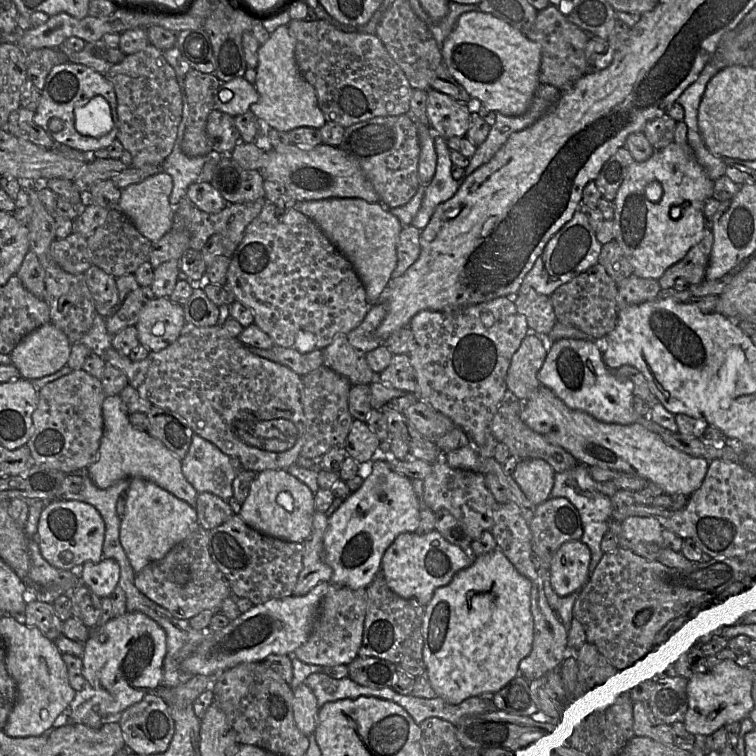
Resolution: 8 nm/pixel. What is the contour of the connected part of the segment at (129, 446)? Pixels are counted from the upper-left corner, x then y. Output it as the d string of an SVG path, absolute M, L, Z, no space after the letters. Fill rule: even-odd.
M106 395L102 404L102 412L103 435L98 458L86 469L86 473L95 486L107 489L122 479L140 477L155 483L195 508L199 493L185 478L182 472L182 460L176 457L159 439L131 424L129 412L121 397Z

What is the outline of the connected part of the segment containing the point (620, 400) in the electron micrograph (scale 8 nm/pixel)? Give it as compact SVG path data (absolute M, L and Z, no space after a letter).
M560 339L553 342L538 372L538 380L571 409L586 412L604 423L636 423L640 416L633 407L634 383L617 377L606 366L602 346L598 342L594 339Z

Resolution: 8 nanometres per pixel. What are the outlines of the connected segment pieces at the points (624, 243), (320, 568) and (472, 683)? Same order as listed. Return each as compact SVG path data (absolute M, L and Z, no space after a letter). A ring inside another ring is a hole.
M676 142L655 151L647 161L634 161L629 166L613 201L615 206L613 236L629 260L633 274L658 280L670 266L685 257L703 237L704 206L707 199L713 197L713 191L714 181L708 177L705 169L698 163L692 149L686 151ZM654 181L659 182L663 188L662 198L657 203L649 201L645 196L646 186Z
M322 512L313 515L311 533L303 542L302 569L299 573L294 596L303 596L322 582L330 582L331 567L323 557L323 539L328 526L329 517Z
M500 549L479 558L474 558L472 565L460 571L452 581L435 590L430 602L425 606L421 632L424 639L423 658L432 688L438 697L447 703L457 705L468 698L480 696L483 693L496 693L519 674L519 664L531 652L534 642L534 620L531 612L532 583L524 577Z

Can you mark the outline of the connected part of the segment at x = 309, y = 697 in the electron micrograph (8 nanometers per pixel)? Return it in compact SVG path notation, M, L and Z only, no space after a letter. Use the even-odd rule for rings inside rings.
M305 683L298 685L293 693L294 721L299 730L309 736L315 732L318 724L317 699Z

